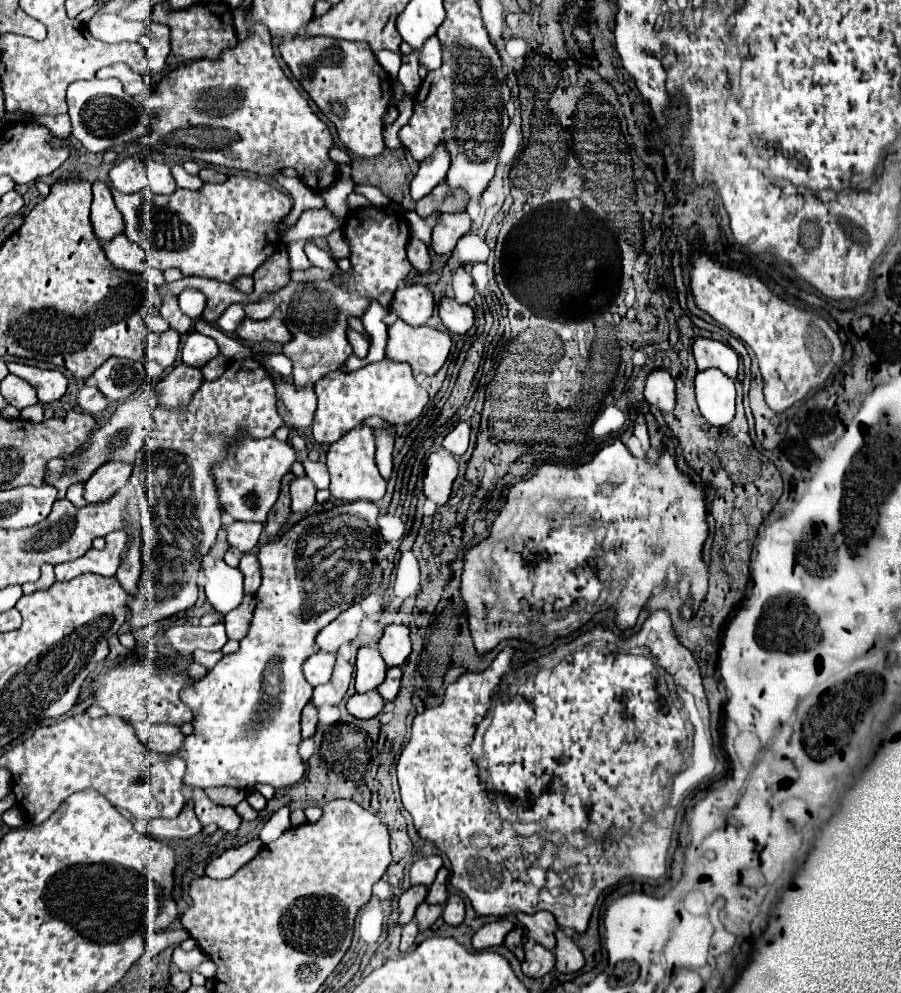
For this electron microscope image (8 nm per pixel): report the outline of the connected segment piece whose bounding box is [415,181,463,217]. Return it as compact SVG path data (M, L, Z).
M443 181L423 201L417 201L415 211L419 217L429 217L433 211L459 211L461 205L463 205L461 197L447 199L447 181Z

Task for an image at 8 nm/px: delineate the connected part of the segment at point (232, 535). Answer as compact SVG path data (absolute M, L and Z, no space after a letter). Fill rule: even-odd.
M235 521L233 525L227 527L227 541L233 549L237 549L241 553L249 553L259 543L261 529L263 529L261 523Z

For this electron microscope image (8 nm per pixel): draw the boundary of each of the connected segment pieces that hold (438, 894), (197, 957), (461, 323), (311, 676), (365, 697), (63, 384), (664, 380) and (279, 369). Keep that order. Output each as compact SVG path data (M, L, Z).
M439 869L435 883L429 887L429 893L427 893L427 899L425 899L427 903L443 905L447 901L447 875L449 875L447 869Z
M177 947L177 955L173 955L173 963L175 963L181 971L189 971L189 973L191 973L191 969L197 967L203 959L205 959L205 955L201 953L199 947L195 947L193 951L183 951L181 947Z
M449 297L439 301L439 317L453 337L465 335L473 327L473 309L469 305L459 305Z
M319 651L311 657L307 657L307 661L303 663L303 675L305 675L307 683L317 687L317 685L323 685L331 679L333 665L335 665L335 655Z
M373 689L367 693L355 693L347 699L347 711L357 719L371 719L383 709L383 697Z
M7 363L7 367L9 367L9 373L25 379L29 385L35 387L37 397L39 397L41 403L57 401L67 391L67 379L57 369L47 371L47 369L37 369L37 367L21 365L21 363Z
M655 369L647 375L645 381L645 401L657 405L663 413L673 411L675 407L675 381L667 369Z
M277 353L277 355L271 355L271 359L267 359L267 367L271 367L271 371L275 373L281 373L285 377L291 377L291 361L283 355L283 353Z

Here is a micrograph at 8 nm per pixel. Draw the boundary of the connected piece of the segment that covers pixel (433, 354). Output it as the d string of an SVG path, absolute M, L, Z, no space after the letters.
M397 319L389 327L385 355L391 361L409 363L415 373L435 375L447 361L451 351L451 337L433 327L411 327Z

